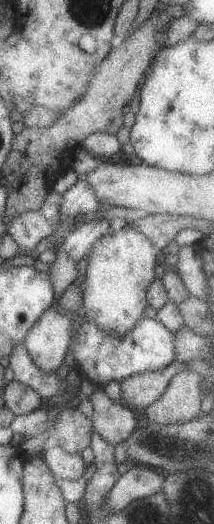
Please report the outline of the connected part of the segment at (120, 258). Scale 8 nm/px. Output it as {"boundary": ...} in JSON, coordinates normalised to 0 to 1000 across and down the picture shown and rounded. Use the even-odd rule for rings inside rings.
{"boundary":[[[547,427],[519,450],[472,458],[481,477],[435,479],[393,542],[393,580],[411,611],[453,615],[509,637],[593,645],[612,630],[687,607],[678,592],[701,580],[701,553],[734,534],[734,506],[757,502],[752,479],[659,439],[607,427]]]}

